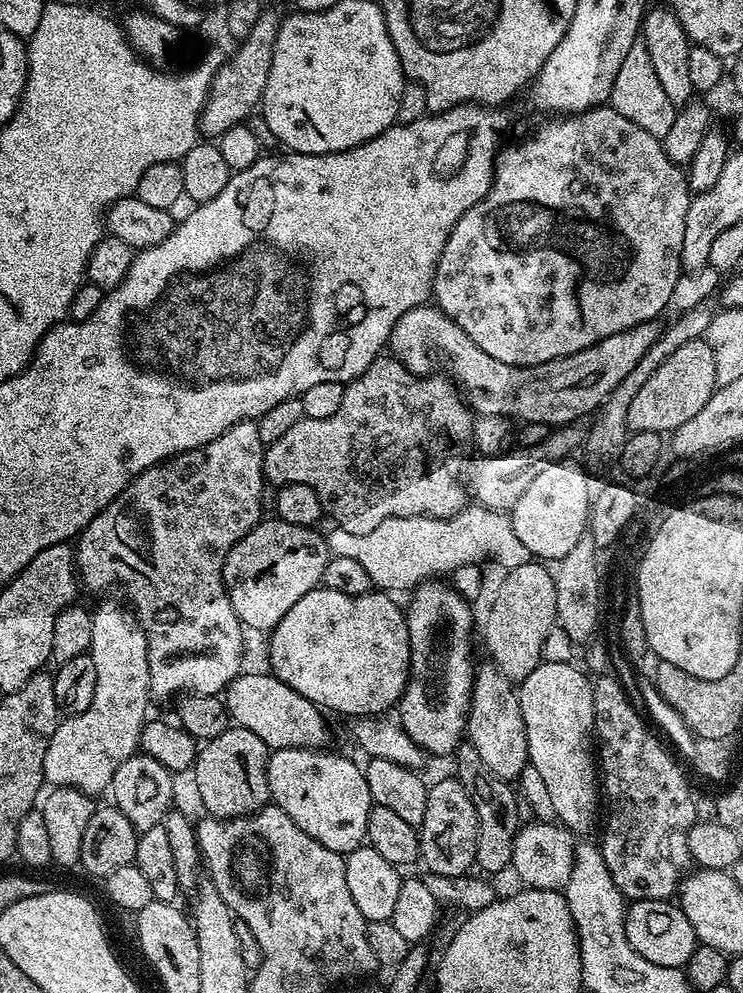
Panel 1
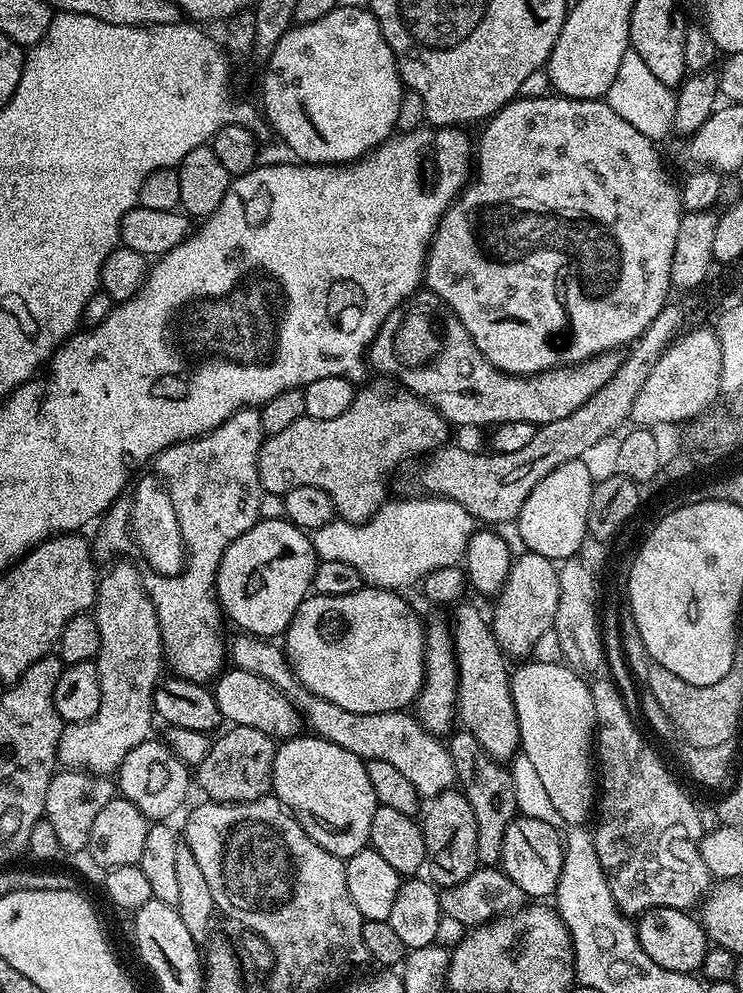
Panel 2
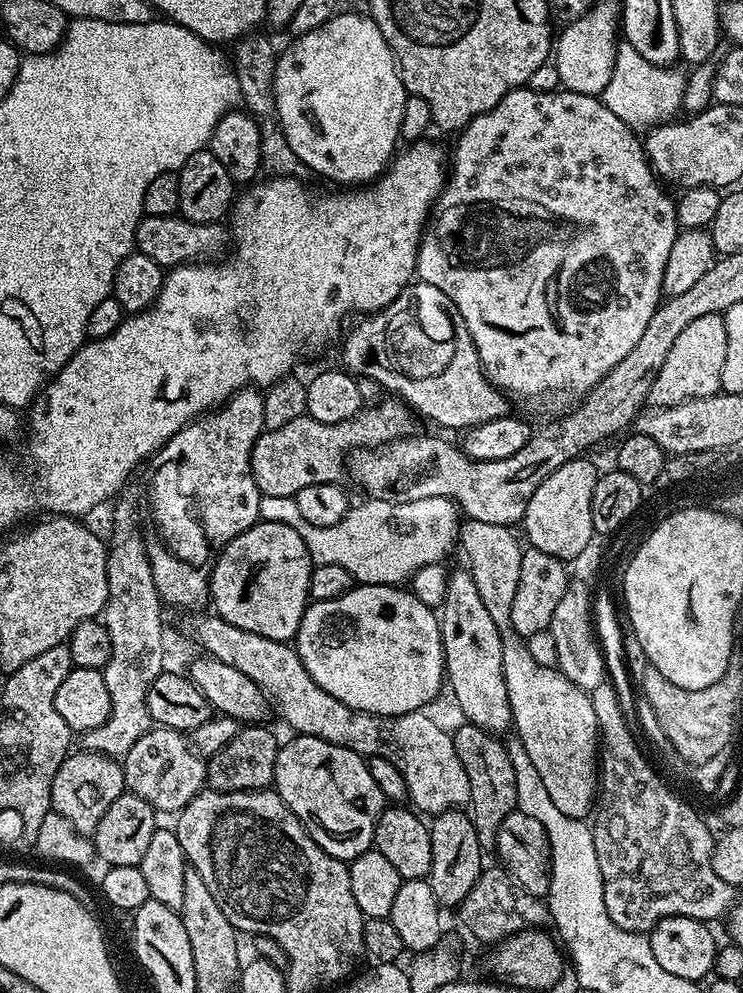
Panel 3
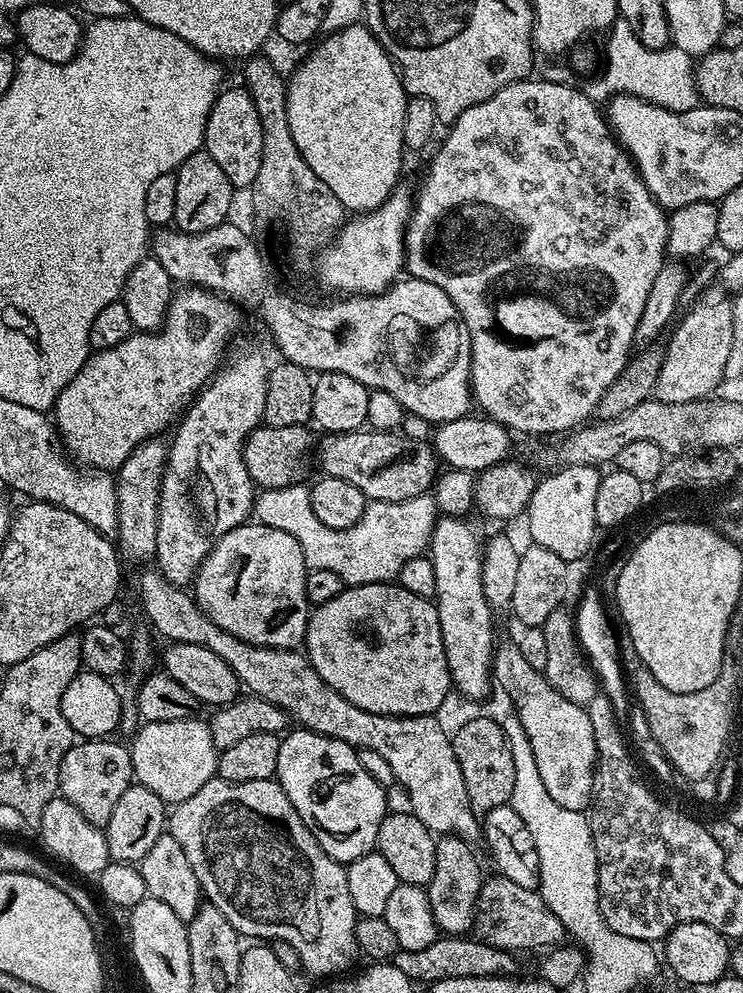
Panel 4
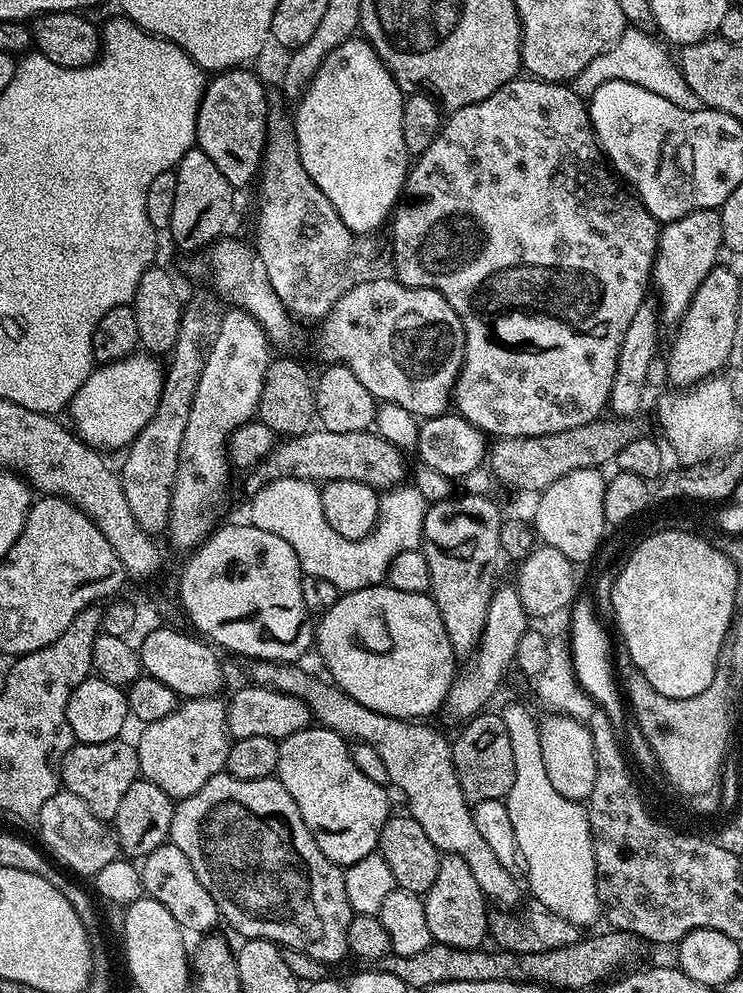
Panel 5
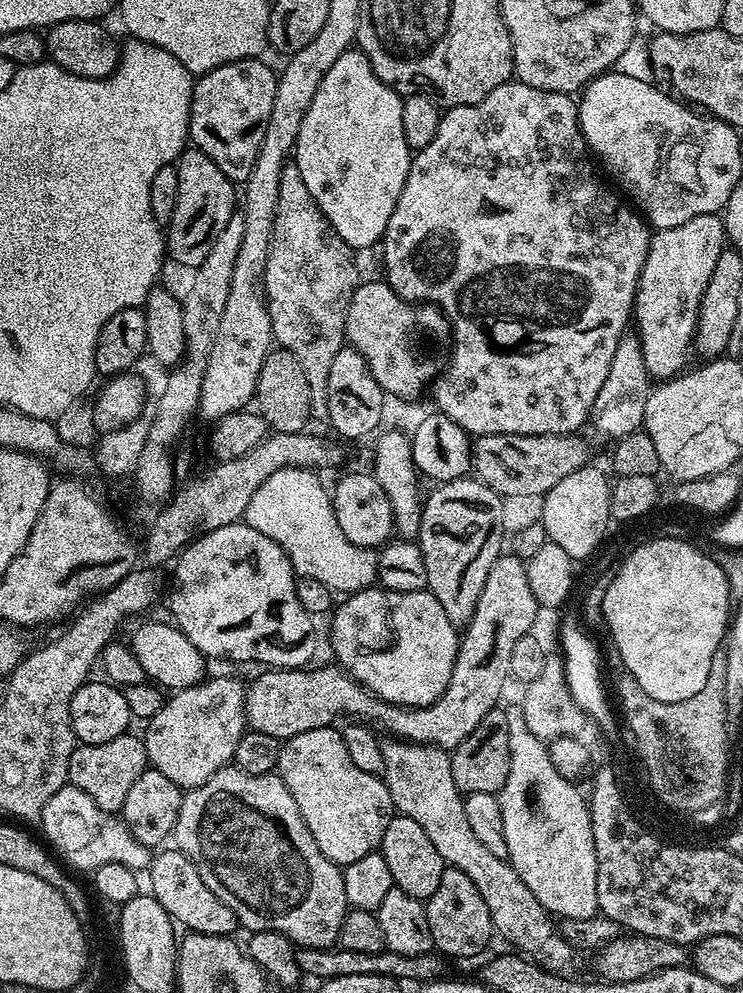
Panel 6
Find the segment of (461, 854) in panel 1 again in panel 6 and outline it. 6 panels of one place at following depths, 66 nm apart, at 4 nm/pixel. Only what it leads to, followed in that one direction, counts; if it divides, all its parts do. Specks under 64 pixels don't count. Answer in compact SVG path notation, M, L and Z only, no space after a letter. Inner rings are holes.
M445 867L442 879L438 881L438 890L424 904L426 922L430 922L433 949L445 958L451 956L476 956L488 948L494 937L490 910L486 910L486 901L478 894L478 886L462 874L462 870Z

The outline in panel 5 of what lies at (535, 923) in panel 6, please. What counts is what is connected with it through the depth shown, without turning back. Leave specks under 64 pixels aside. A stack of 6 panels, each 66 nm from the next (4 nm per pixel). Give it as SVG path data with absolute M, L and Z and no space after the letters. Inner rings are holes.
M274 660L251 661L253 685L274 688L286 695L297 696L308 704L312 711L312 719L321 728L334 730L349 742L359 742L374 746L382 763L386 766L391 787L396 787L408 799L407 815L413 816L426 830L426 838L434 842L441 854L449 852L458 854L458 858L466 858L470 862L470 870L480 889L489 901L497 900L500 904L516 904L520 900L520 888L516 885L513 873L498 858L494 858L494 850L486 846L482 834L474 826L472 808L468 799L462 794L462 786L458 782L456 767L452 761L452 745L449 737L444 737L428 722L399 720L386 714L378 714L374 710L366 710L354 698L350 698L335 684L327 679L319 680L311 676L296 662L277 662Z

